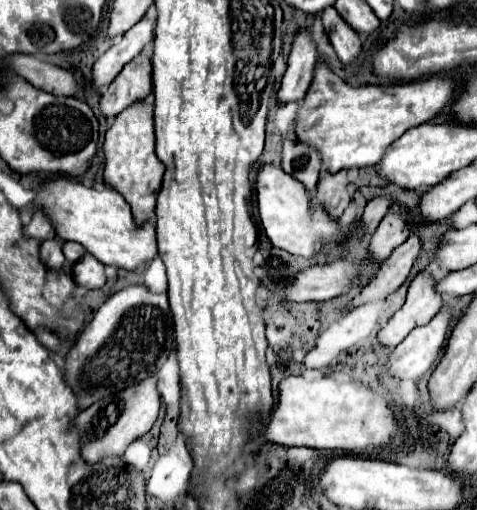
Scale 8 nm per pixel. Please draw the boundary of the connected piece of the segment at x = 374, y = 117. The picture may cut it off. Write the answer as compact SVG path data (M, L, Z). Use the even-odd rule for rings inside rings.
M318 59L312 85L296 111L296 139L314 147L328 173L352 167L374 167L384 149L404 131L434 119L452 103L460 83L454 77L434 75L398 85L362 85L352 87L330 71L324 59Z

